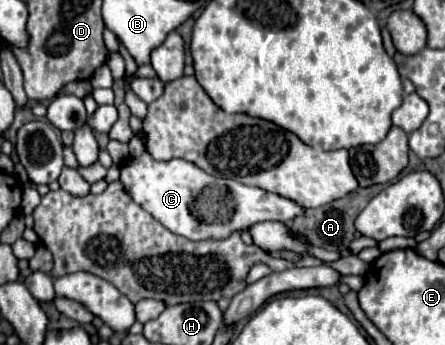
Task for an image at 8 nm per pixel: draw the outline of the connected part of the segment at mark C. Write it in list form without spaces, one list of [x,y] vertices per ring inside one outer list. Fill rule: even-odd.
[[[148,152],[138,158],[130,158],[126,164],[122,164],[120,182],[124,184],[132,200],[138,202],[144,210],[148,210],[170,232],[190,240],[220,240],[230,236],[234,230],[246,230],[256,222],[290,222],[296,216],[304,214],[304,208],[300,208],[300,204],[296,204],[294,200],[282,198],[262,188],[244,186],[228,178],[210,176],[196,164],[186,160],[158,162]],[[230,188],[242,190],[242,196],[236,196]]]

